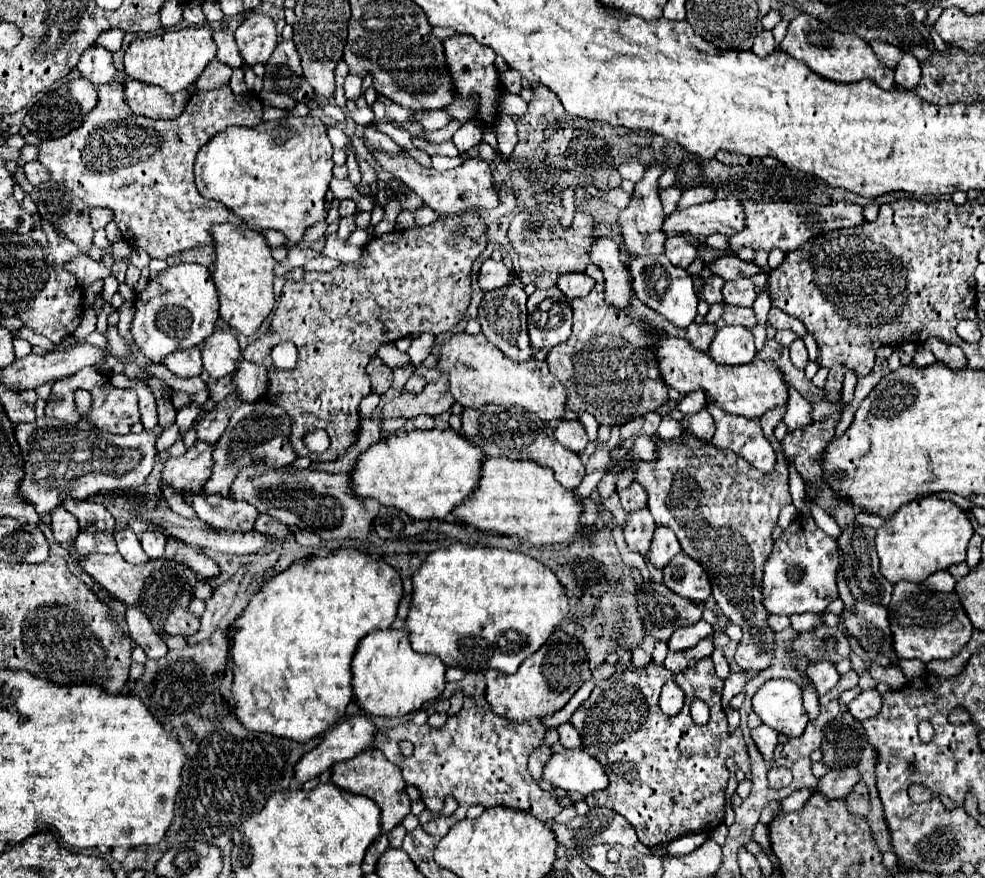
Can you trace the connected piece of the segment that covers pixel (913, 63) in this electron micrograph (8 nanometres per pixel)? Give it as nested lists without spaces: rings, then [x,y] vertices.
[[[902,52],[900,66],[896,68],[896,86],[902,90],[916,90],[920,86],[920,80],[920,62],[910,52]]]

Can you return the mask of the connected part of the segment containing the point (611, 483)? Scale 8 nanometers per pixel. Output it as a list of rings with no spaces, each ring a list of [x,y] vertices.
[[[608,472],[600,482],[598,482],[598,492],[600,492],[600,500],[604,502],[612,492],[616,490],[616,474]]]

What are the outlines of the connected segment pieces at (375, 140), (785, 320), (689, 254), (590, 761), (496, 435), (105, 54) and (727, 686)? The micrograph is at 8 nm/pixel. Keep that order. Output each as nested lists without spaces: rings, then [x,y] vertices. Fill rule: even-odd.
[[[368,124],[368,126],[364,128],[364,144],[366,144],[366,148],[370,148],[370,150],[382,148],[382,150],[388,150],[390,154],[398,154],[398,152],[402,150],[400,146],[396,146],[396,142],[394,142],[390,136],[386,136],[386,134],[382,134],[380,130],[376,130],[374,124]]]
[[[770,308],[768,312],[768,324],[774,328],[774,330],[794,330],[798,336],[804,336],[806,330],[804,330],[804,324],[796,318],[792,318],[790,314],[784,314],[782,310],[778,308]]]
[[[668,238],[664,246],[664,254],[668,260],[678,268],[688,268],[690,262],[696,258],[696,248],[686,238]]]
[[[584,750],[552,754],[542,776],[552,786],[564,788],[568,792],[580,792],[584,796],[608,788],[608,776],[602,764]]]
[[[516,406],[506,408],[502,412],[494,412],[494,414],[482,412],[482,410],[464,410],[462,430],[464,430],[464,438],[472,442],[474,446],[480,446],[484,456],[504,456],[510,460],[532,460],[540,466],[552,468],[556,480],[568,490],[576,490],[584,478],[584,466],[578,454],[564,450],[564,446],[560,446],[556,438],[552,438],[552,428],[528,410],[520,410]]]
[[[90,46],[80,62],[78,62],[78,70],[82,74],[82,78],[90,80],[94,86],[102,86],[102,84],[110,84],[116,78],[116,68],[112,62],[112,54],[108,50],[104,50],[102,46]]]
[[[738,672],[731,673],[726,680],[724,680],[724,694],[722,694],[722,706],[726,708],[726,704],[744,690],[746,682],[752,680],[754,676],[758,676],[760,672]]]

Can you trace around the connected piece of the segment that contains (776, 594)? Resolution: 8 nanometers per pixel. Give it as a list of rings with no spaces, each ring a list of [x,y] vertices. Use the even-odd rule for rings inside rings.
[[[798,516],[774,542],[772,554],[764,566],[762,576],[762,606],[768,614],[804,614],[824,612],[826,606],[838,598],[836,588],[838,544],[832,536],[820,530],[814,518]]]

